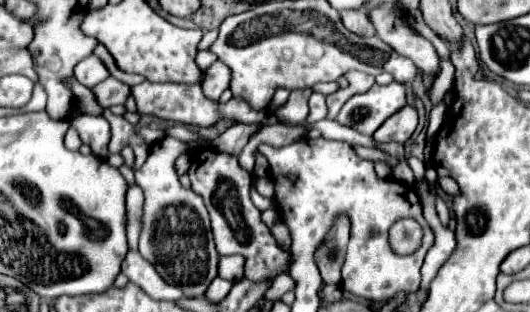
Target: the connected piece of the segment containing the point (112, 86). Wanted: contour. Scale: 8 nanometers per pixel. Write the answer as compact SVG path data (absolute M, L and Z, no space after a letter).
M110 76L102 84L98 84L96 88L92 88L92 92L96 94L98 104L102 108L110 108L114 104L126 104L126 100L130 96L130 86Z

